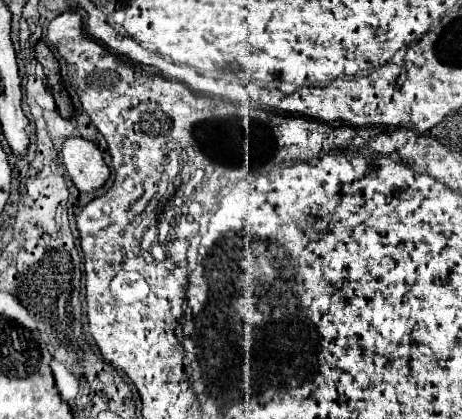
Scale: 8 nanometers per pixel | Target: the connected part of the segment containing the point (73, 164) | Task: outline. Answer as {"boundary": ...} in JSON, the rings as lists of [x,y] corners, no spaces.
{"boundary":[[[67,138],[61,146],[61,158],[69,178],[81,192],[95,192],[109,178],[109,168],[101,152],[89,140]]]}

